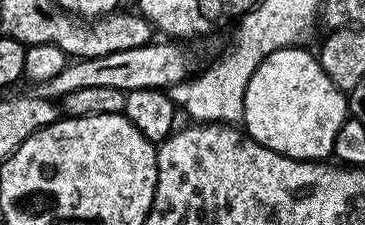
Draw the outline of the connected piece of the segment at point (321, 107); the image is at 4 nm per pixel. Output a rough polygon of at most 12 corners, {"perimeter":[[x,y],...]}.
{"perimeter":[[311,51],[269,54],[246,133],[300,162],[333,155],[348,98]]}

